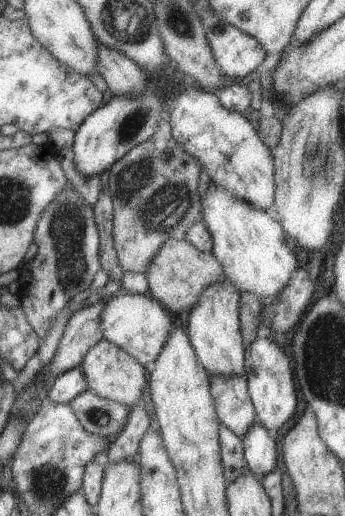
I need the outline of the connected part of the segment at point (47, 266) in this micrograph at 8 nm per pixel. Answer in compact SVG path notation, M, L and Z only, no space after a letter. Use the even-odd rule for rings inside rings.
M67 183L66 187L57 192L55 198L44 208L38 220L34 238L39 250L31 262L31 266L33 266L33 274L37 280L29 282L31 290L27 290L23 296L19 296L19 299L20 302L23 302L29 324L42 338L47 334L47 330L57 313L65 306L67 307L76 294L89 288L93 282L94 274L102 268L99 252L100 236L96 225L94 207L82 200L82 196L73 188L73 185Z

